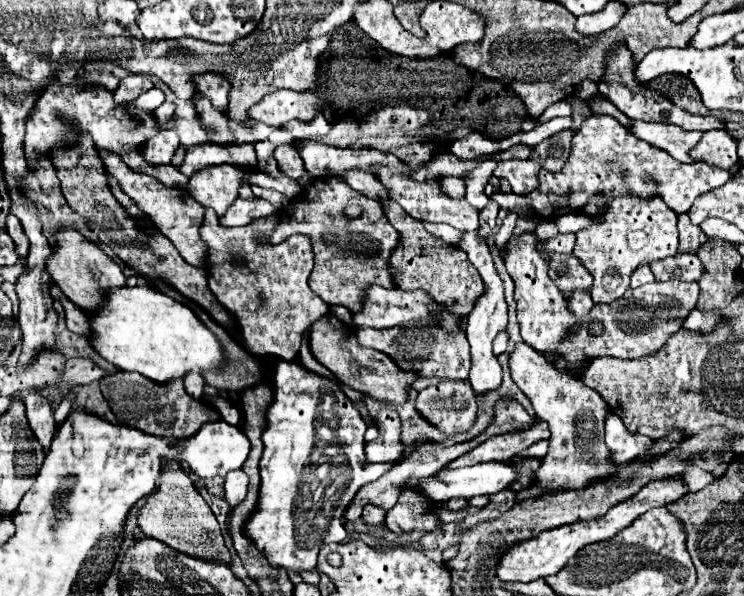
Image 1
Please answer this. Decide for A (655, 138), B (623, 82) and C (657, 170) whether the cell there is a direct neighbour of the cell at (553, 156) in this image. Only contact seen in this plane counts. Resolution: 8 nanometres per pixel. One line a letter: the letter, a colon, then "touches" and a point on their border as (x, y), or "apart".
A: apart
B: apart
C: touches (566, 158)

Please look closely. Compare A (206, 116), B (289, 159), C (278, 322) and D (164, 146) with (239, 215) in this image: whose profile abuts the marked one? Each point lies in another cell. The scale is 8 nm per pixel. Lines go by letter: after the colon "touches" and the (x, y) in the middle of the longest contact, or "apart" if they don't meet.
A: apart
B: apart
C: touches (243, 225)
D: apart

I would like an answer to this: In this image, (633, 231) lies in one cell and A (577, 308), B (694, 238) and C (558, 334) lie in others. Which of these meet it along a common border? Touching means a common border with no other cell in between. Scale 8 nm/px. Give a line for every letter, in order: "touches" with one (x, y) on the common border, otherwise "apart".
A: touches (591, 297)
B: touches (677, 233)
C: touches (614, 300)

